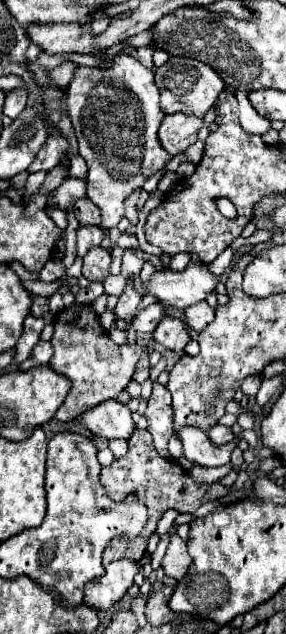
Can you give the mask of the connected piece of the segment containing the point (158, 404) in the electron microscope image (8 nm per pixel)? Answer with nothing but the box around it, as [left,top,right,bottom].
[144,383,174,459]

